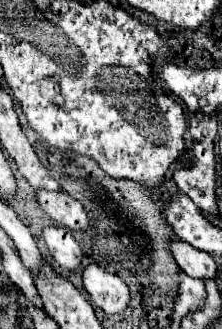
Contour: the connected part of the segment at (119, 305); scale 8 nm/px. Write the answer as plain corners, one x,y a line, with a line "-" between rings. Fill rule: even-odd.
90,263
82,271
82,281
94,307
102,309
104,313
122,313
126,309
130,301
130,291
120,277

